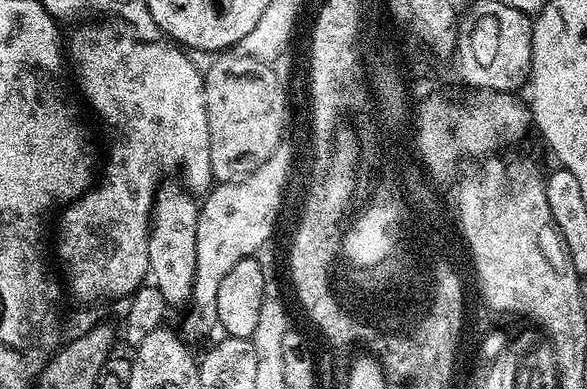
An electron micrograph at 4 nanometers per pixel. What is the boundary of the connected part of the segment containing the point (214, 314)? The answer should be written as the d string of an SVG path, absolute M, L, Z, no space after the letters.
M281 147L262 163L249 177L240 181L231 181L225 185L217 184L208 190L206 196L198 205L198 235L196 236L196 250L198 259L194 263L194 287L188 314L184 317L182 336L185 341L195 343L200 341L218 325L218 283L226 279L227 273L242 259L259 254L259 249L272 237L276 229L276 220L280 217L280 204L284 201L284 188L288 185L288 172L292 169L292 153L287 147Z

